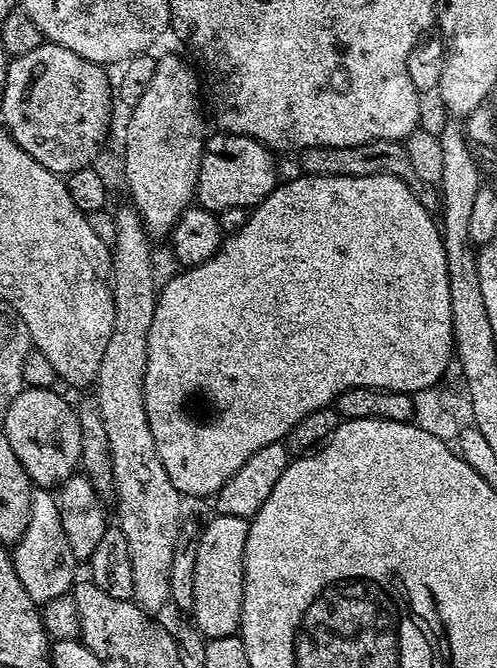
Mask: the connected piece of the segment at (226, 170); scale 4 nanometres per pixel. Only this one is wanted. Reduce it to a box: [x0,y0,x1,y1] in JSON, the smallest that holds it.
[195,132,278,213]

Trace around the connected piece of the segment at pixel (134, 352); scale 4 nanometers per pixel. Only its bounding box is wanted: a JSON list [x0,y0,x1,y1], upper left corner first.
[94,206,182,614]

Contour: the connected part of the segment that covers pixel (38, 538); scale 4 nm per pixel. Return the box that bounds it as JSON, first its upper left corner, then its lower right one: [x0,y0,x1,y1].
[12,487,78,606]

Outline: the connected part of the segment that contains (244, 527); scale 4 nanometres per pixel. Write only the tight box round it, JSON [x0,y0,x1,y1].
[190,515,249,640]

